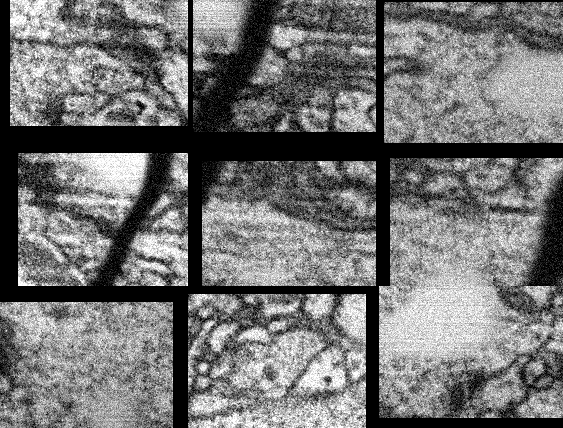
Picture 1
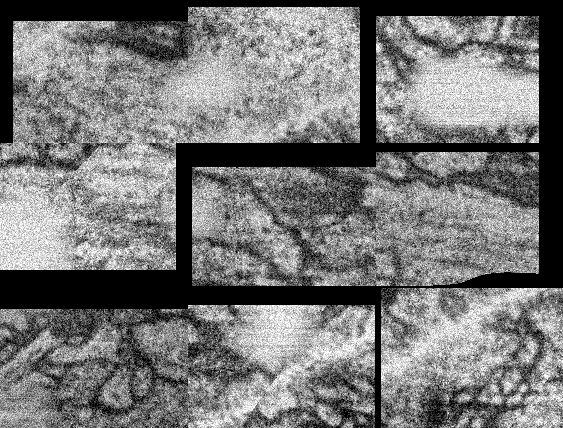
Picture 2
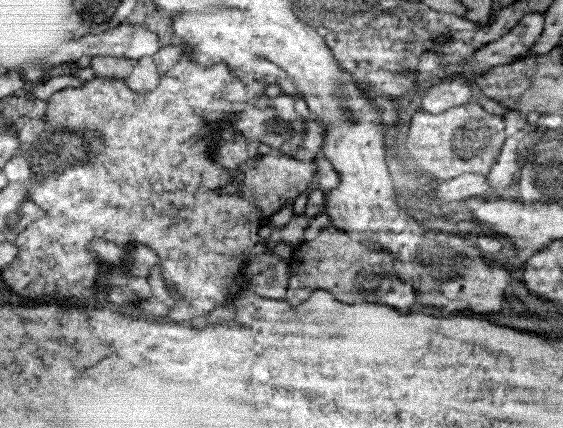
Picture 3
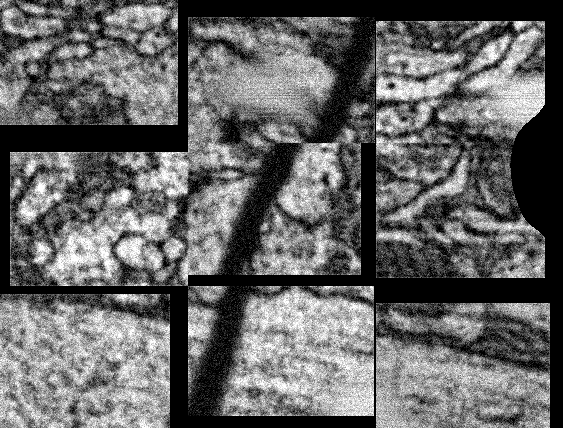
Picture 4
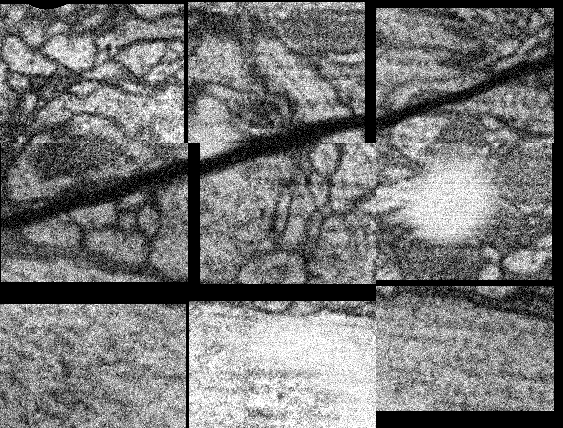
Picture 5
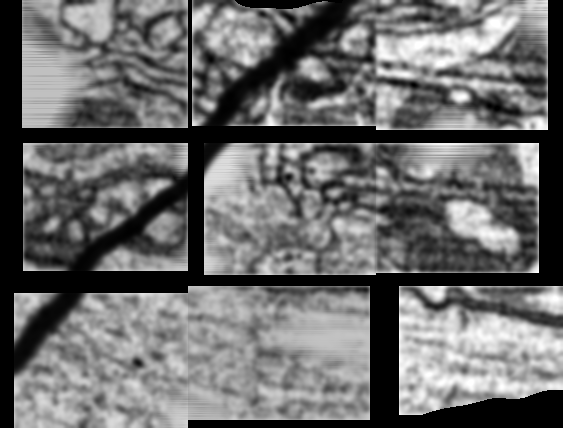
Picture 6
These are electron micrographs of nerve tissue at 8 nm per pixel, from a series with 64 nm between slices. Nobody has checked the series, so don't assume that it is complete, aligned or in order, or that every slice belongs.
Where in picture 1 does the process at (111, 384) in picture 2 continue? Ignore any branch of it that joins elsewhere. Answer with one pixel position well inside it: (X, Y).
(327, 375)

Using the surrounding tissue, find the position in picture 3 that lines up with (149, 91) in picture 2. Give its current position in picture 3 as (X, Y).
(137, 364)

